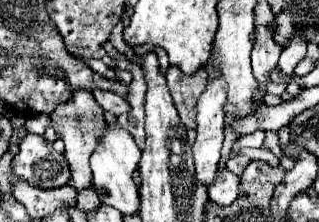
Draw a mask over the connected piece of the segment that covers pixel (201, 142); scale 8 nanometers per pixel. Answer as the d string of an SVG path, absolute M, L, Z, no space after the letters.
M220 73L208 81L206 91L200 95L196 103L196 121L198 121L198 137L192 145L196 175L198 181L208 185L216 177L220 149L224 141L224 105L226 105L226 83Z

